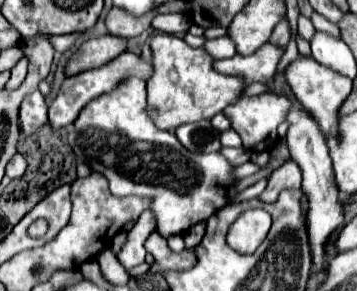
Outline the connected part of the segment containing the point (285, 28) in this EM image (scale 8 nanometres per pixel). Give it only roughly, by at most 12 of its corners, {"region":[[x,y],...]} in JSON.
{"region":[[287,18],[275,26],[269,42],[287,48],[291,26]]}

